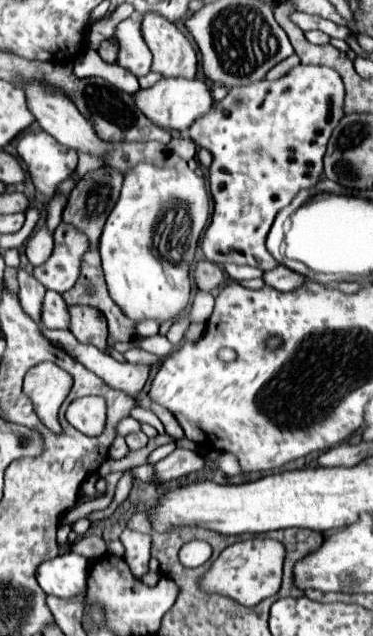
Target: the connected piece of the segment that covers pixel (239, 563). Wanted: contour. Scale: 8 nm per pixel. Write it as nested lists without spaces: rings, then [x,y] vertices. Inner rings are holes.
[[[252,538],[228,546],[212,564],[212,568],[198,580],[200,590],[206,594],[218,594],[240,602],[242,606],[256,606],[260,600],[274,596],[282,584],[284,546],[270,538]]]

